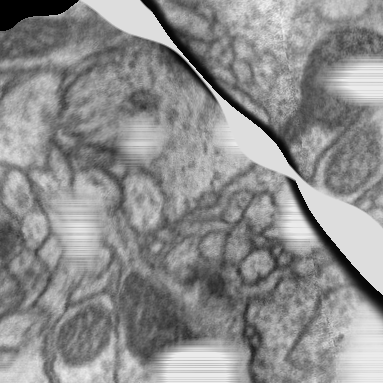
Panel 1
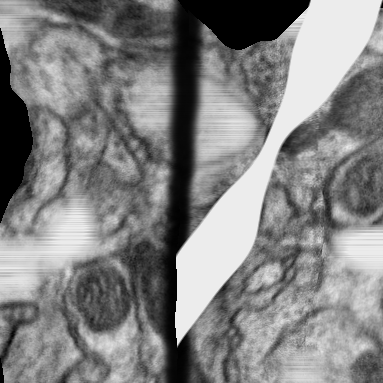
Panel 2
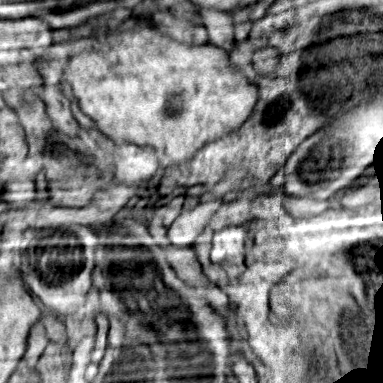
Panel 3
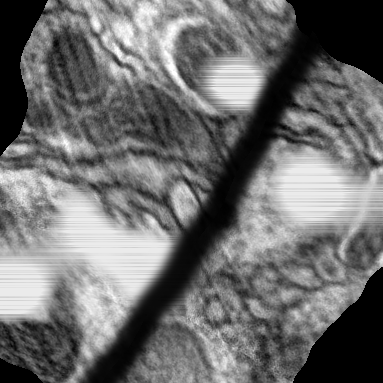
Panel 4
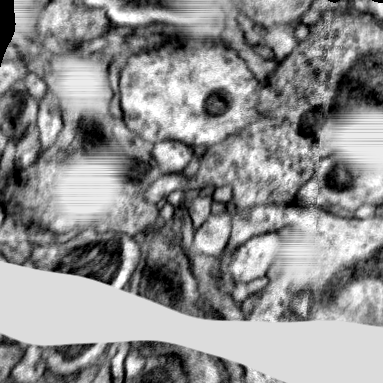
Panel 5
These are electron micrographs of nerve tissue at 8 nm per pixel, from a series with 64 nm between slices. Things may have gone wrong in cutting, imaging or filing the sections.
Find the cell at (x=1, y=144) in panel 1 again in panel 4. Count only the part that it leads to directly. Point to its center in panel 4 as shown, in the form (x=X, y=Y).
(x=374, y=111)

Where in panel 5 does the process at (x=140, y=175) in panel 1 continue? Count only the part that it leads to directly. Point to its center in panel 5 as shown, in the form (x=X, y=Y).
(x=171, y=156)

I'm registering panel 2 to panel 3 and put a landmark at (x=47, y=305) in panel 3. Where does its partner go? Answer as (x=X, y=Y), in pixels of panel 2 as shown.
(x=90, y=348)

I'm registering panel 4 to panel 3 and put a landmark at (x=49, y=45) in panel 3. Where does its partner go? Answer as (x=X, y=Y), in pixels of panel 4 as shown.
(x=361, y=149)

